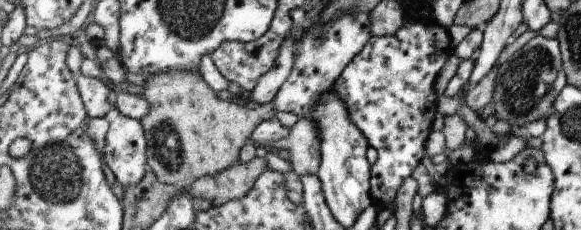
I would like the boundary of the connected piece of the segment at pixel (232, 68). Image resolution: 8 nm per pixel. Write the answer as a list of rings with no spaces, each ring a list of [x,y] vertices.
[[[277,16],[275,17],[269,32],[261,39],[258,39],[258,41],[250,43],[224,41],[223,45],[220,45],[220,47],[216,49],[216,53],[213,53],[212,55],[213,62],[221,75],[229,82],[234,82],[236,85],[242,87],[245,92],[249,92],[251,95],[252,89],[256,89],[260,77],[269,73],[270,69],[273,69],[273,66],[277,64],[282,45],[286,44],[286,41],[284,41],[282,37],[286,37],[288,33],[274,33],[276,29],[284,31],[284,27],[280,27],[280,17]]]

